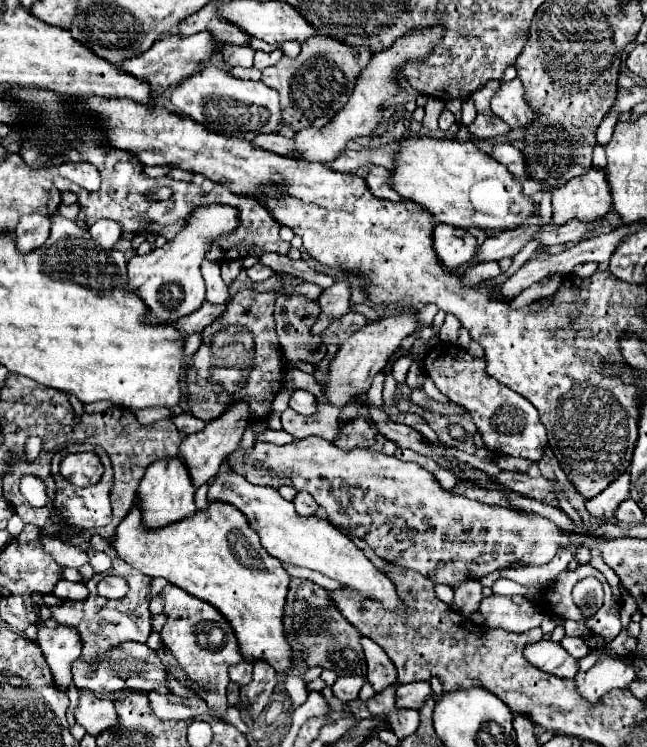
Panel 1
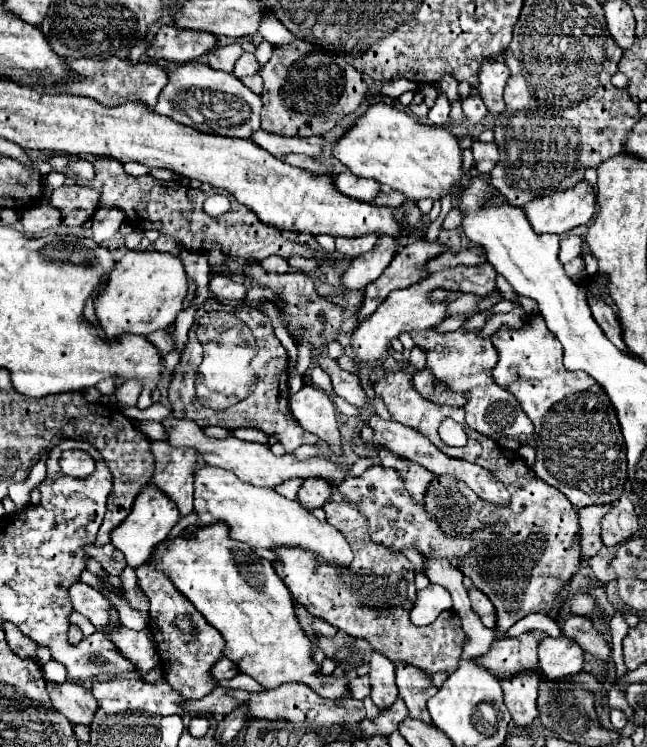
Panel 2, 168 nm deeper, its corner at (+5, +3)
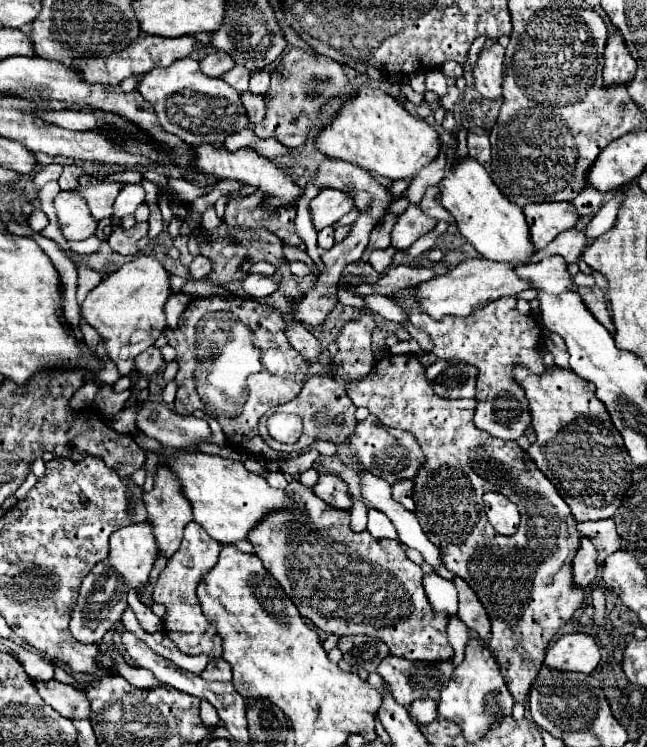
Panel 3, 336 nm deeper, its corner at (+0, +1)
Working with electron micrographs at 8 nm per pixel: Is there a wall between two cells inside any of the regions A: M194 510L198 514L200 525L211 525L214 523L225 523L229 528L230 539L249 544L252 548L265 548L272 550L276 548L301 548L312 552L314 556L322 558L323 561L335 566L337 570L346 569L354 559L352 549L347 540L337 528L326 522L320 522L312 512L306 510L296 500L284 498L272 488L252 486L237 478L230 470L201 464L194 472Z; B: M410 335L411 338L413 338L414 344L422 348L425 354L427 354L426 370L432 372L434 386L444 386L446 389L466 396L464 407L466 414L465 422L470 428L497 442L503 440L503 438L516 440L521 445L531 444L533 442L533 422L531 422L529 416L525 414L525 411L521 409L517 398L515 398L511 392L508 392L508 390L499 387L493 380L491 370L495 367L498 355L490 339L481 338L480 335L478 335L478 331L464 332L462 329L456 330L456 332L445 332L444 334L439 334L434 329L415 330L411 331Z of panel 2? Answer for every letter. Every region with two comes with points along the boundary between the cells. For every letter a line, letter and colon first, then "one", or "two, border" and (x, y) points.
A: one
B: one

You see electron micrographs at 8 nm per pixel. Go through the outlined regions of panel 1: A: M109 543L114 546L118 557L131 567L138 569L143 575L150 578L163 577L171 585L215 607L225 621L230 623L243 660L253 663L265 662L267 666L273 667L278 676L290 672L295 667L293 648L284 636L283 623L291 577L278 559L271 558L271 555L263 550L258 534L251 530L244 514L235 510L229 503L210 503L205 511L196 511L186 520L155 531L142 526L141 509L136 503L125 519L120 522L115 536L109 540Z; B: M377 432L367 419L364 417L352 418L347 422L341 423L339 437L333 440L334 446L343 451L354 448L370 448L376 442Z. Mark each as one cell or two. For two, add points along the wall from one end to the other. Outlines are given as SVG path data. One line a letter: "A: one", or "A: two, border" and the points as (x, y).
A: one
B: one

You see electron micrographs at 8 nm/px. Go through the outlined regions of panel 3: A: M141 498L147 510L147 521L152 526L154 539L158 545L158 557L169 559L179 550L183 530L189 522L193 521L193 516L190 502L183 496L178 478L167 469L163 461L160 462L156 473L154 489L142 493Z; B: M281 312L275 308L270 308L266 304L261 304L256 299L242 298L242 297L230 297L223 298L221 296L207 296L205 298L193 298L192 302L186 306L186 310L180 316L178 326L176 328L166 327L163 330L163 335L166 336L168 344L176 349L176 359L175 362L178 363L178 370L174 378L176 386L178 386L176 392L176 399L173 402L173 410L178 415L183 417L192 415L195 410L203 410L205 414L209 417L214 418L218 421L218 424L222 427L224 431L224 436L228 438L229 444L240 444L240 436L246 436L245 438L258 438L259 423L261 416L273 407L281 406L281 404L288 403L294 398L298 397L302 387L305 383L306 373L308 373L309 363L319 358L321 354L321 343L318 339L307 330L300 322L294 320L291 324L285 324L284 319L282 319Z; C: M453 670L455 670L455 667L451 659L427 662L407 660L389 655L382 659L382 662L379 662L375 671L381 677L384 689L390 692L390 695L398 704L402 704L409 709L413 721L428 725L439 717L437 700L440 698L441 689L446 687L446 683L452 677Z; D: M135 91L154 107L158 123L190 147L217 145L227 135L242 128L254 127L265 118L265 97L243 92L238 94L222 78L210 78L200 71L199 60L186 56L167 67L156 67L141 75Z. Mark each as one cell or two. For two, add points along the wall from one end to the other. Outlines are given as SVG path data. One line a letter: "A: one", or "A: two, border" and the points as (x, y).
A: one
B: two, border (285, 324), (284, 333), (286, 339), (309, 362)
C: two, border (436, 700), (431, 697), (421, 697), (416, 699), (408, 708)
D: two, border (241, 95), (240, 101), (245, 110), (249, 126)

